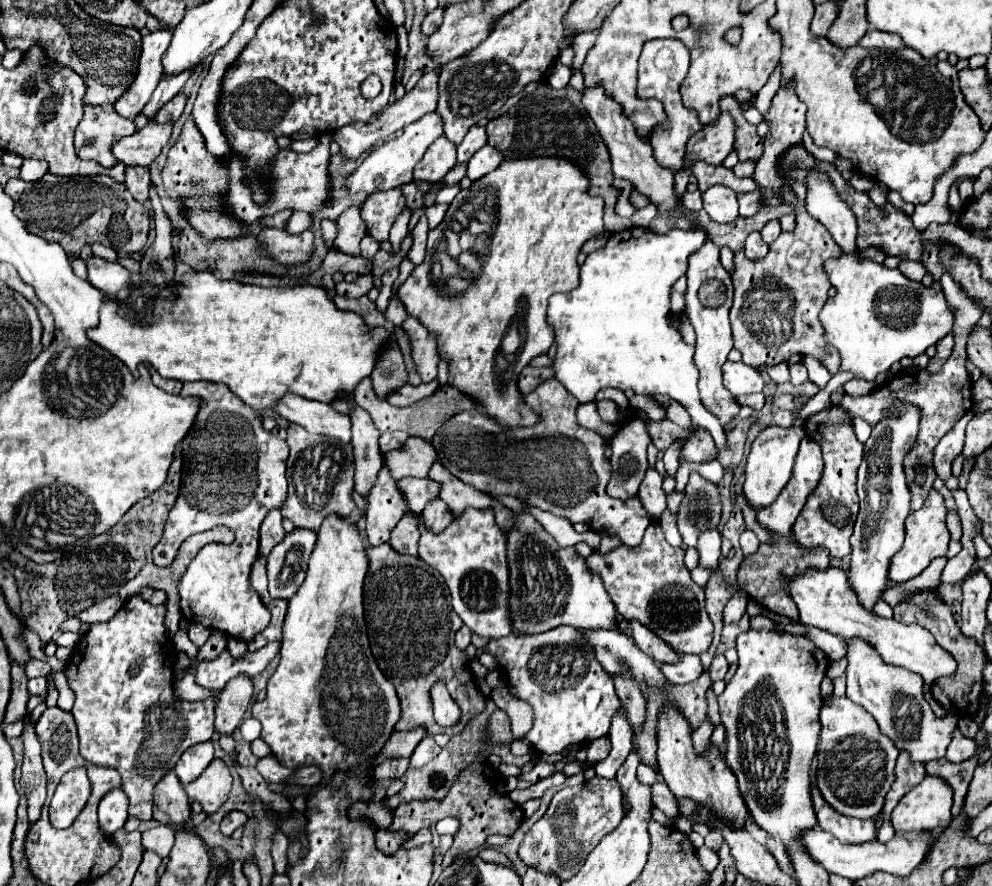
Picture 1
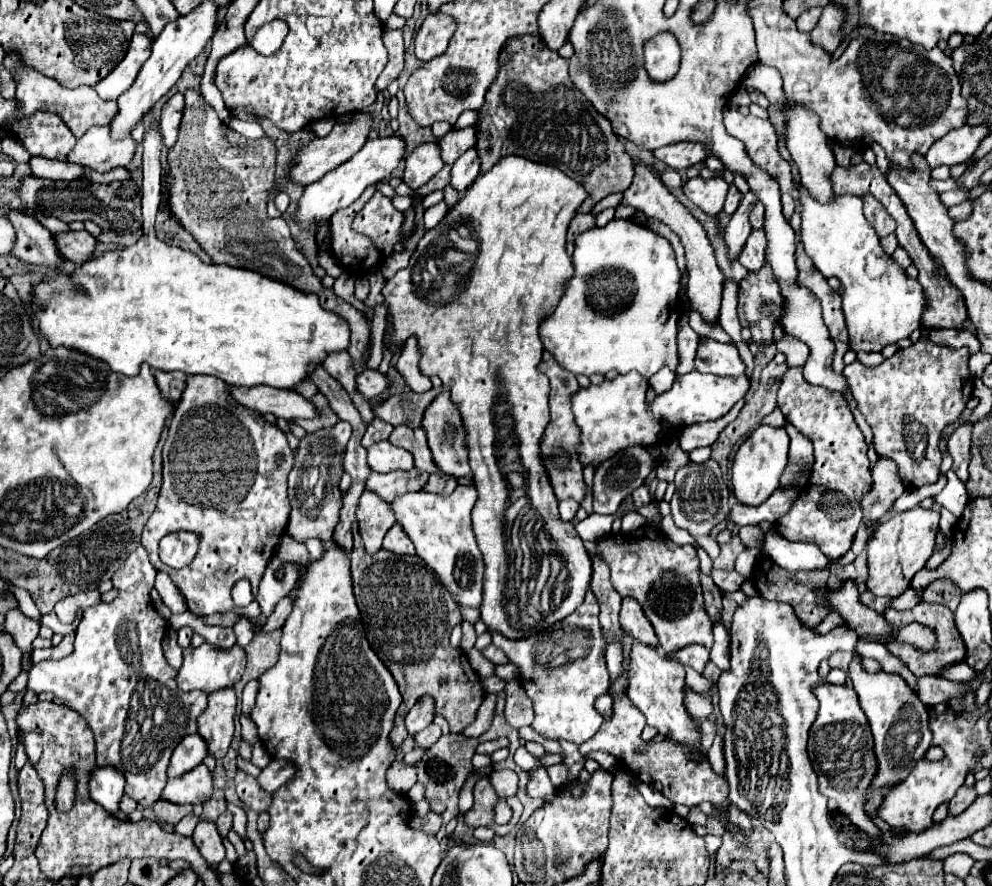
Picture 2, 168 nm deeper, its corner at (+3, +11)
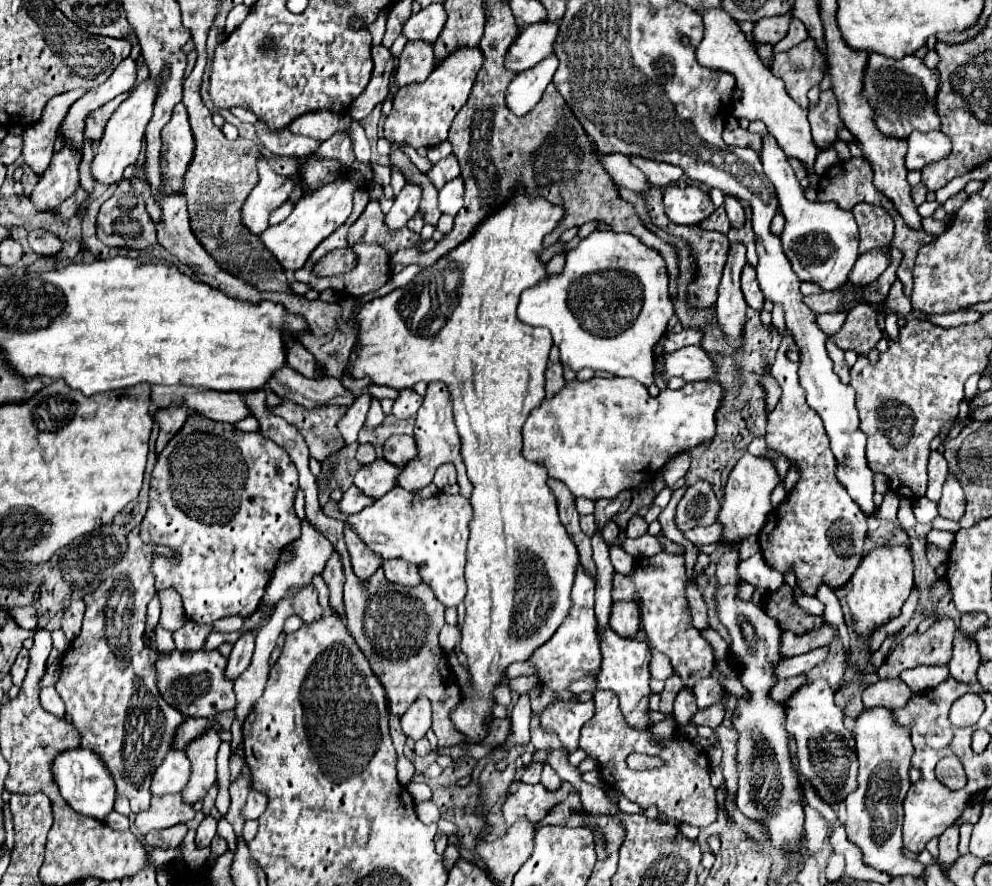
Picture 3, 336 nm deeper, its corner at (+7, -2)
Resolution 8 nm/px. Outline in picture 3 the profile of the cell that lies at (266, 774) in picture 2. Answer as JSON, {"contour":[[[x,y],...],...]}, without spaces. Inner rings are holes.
{"contour":[[[251,790],[249,798],[247,798],[247,804],[243,808],[243,816],[245,816],[245,820],[259,818],[265,808],[267,808],[267,796],[261,794],[259,790]]]}

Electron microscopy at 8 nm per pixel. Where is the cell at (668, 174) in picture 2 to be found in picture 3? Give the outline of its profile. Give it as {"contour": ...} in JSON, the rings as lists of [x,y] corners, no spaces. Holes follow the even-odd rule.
{"contour":[[[611,154],[611,156],[601,156],[601,160],[607,164],[609,174],[613,174],[613,180],[619,186],[627,186],[635,192],[647,192],[651,190],[651,184],[647,180],[647,176],[629,162],[629,158],[621,156],[621,154]]]}

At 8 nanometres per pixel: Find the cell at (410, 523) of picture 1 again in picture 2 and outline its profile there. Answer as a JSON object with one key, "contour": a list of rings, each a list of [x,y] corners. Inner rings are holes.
{"contour":[[[397,523],[387,531],[385,541],[383,541],[383,549],[391,551],[391,553],[397,553],[397,555],[415,555],[411,539],[407,537],[407,533]]]}

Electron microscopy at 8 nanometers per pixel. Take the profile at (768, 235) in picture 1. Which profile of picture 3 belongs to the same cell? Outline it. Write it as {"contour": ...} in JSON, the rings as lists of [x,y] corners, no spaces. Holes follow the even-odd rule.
{"contour":[[[725,196],[725,208],[727,208],[727,216],[729,216],[731,226],[743,228],[747,218],[745,218],[745,212],[743,212],[743,206],[739,204],[739,200],[733,198],[733,196]]]}

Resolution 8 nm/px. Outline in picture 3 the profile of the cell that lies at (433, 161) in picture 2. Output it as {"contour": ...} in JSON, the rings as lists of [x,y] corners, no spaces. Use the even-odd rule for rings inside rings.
{"contour":[[[405,182],[403,190],[395,196],[395,204],[389,210],[389,214],[385,216],[385,222],[391,230],[403,228],[407,224],[407,220],[419,210],[419,202],[421,202],[421,186],[413,184],[413,182]]]}

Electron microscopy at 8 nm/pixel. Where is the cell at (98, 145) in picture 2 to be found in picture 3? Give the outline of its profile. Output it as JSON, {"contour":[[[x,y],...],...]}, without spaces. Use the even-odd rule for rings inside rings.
{"contour":[[[67,144],[61,152],[55,152],[49,168],[37,182],[31,200],[39,212],[59,206],[65,198],[73,196],[79,188],[79,164],[83,150]]]}

